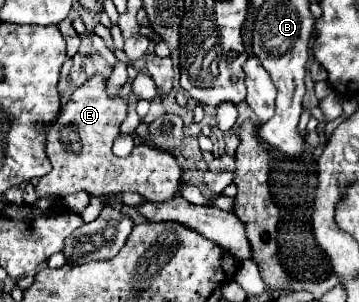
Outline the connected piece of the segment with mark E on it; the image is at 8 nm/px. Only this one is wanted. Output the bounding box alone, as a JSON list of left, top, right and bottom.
[39,73,181,201]

